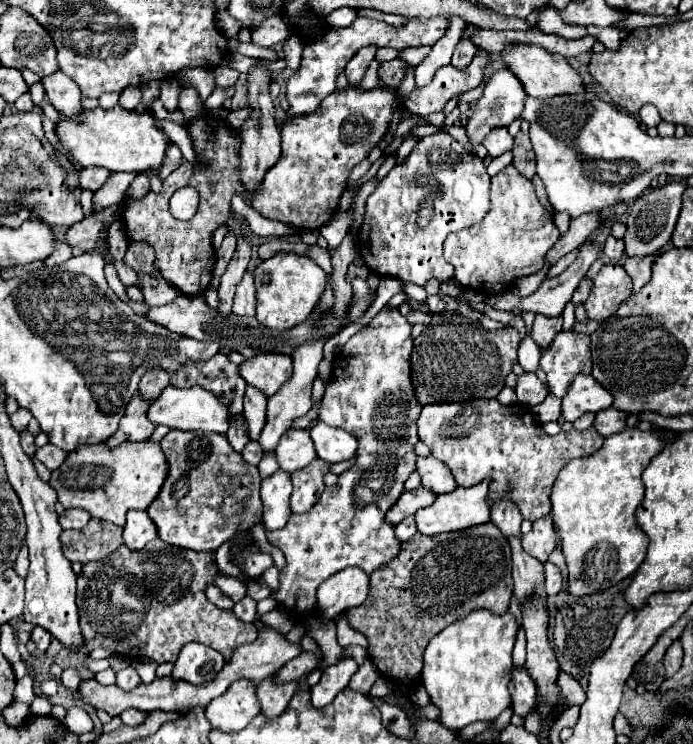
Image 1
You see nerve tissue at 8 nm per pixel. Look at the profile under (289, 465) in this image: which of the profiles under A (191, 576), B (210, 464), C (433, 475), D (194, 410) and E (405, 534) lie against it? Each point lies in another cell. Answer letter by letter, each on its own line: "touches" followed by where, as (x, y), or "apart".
A: apart
B: apart
C: apart
D: apart
E: apart

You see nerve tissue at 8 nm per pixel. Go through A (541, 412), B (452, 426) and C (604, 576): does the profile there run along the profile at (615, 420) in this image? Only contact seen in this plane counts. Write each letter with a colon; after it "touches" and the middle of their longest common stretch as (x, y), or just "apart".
A: apart
B: touches (597, 432)
C: touches (614, 433)

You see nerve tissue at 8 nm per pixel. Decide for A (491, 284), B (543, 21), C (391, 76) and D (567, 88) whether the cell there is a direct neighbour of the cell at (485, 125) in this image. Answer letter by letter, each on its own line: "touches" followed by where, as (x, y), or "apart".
A: apart
B: apart
C: apart
D: touches (519, 79)

